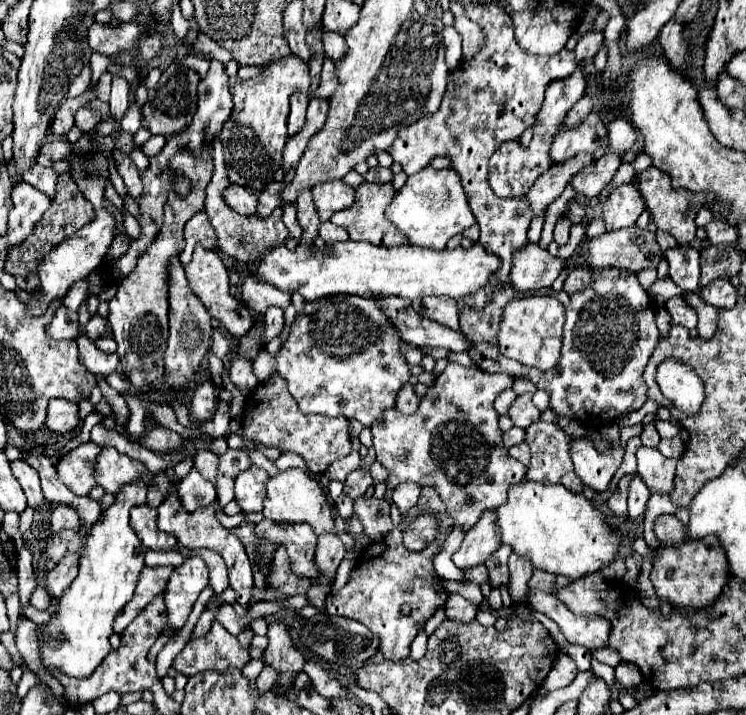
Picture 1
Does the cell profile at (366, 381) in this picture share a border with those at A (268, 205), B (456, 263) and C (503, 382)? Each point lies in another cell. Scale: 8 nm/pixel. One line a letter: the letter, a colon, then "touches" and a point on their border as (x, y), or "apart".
A: apart
B: touches (337, 293)
C: touches (381, 415)

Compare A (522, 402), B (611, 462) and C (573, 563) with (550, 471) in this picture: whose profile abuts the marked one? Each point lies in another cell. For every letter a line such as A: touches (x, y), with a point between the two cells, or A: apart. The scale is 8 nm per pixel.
A: touches (532, 424)
B: touches (572, 463)
C: touches (554, 483)

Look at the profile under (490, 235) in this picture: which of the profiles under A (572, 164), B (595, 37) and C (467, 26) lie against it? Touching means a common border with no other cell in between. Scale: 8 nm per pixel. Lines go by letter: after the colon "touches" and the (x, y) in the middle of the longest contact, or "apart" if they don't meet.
A: touches (528, 205)
B: touches (576, 57)
C: touches (483, 37)

